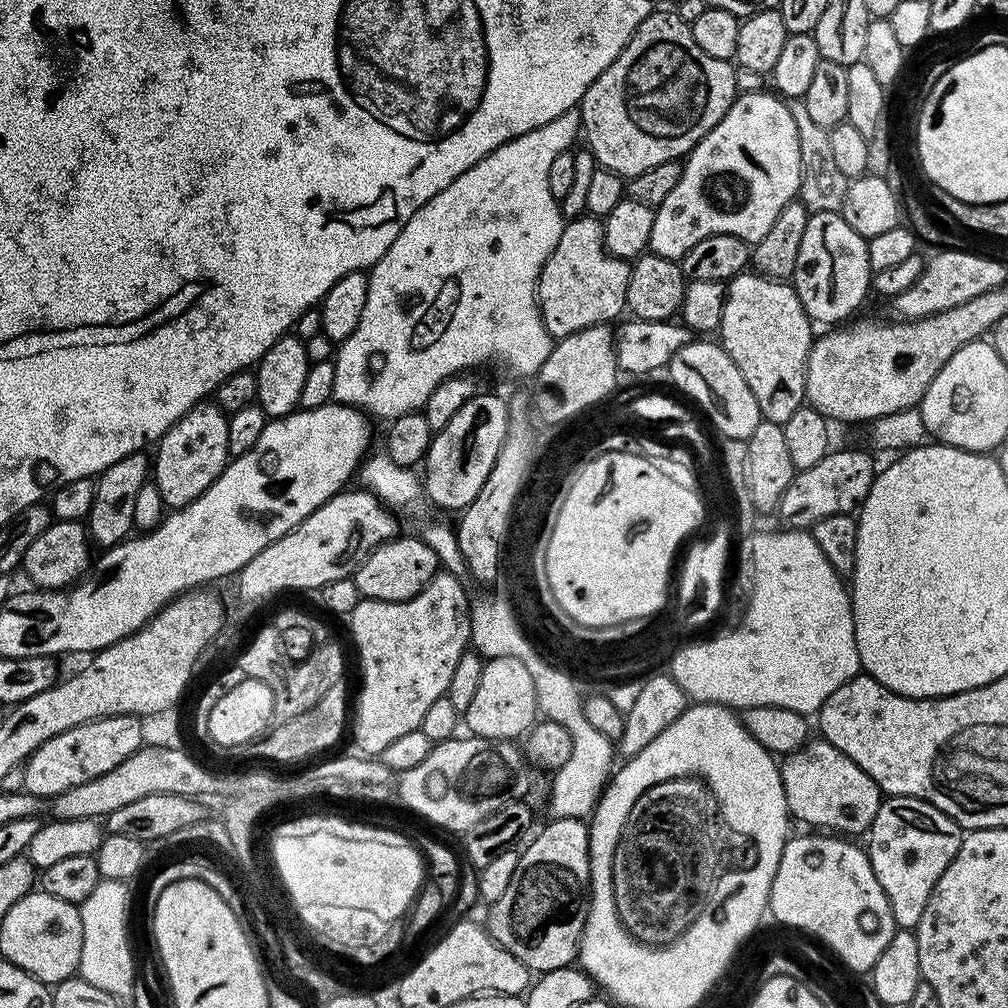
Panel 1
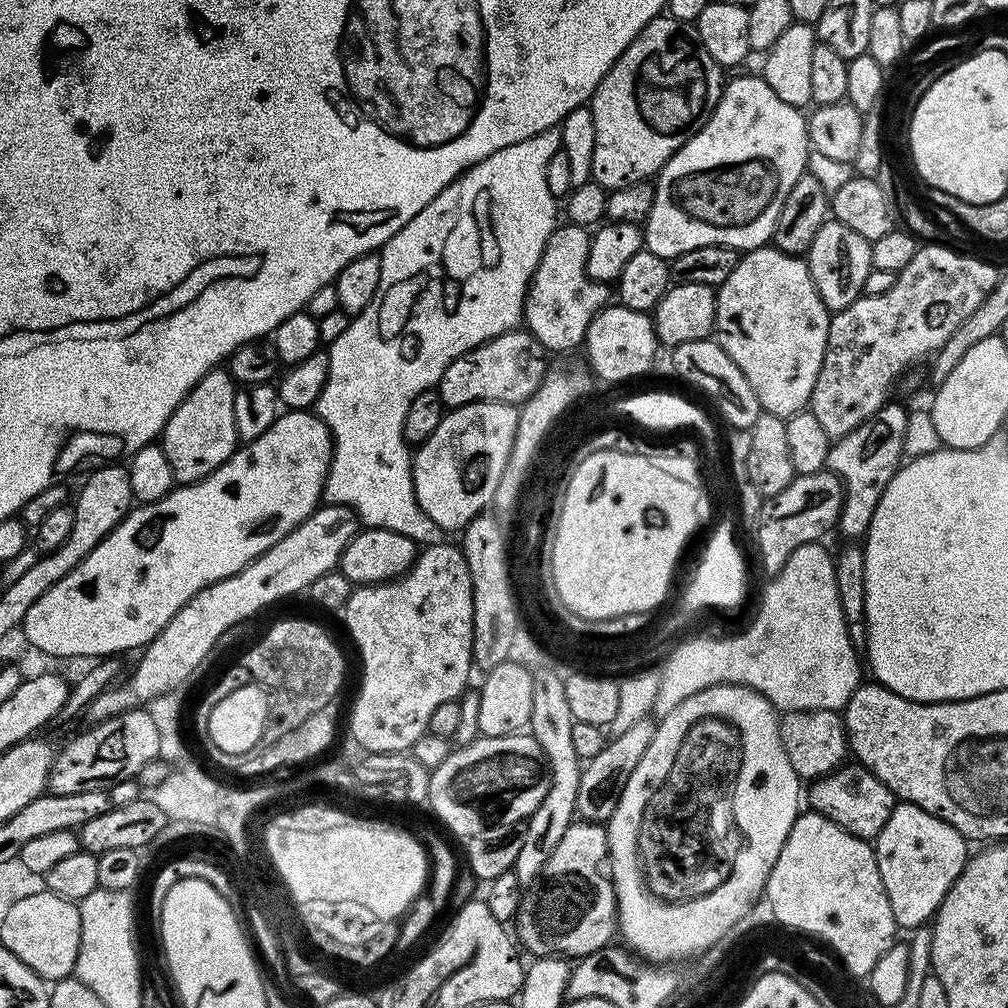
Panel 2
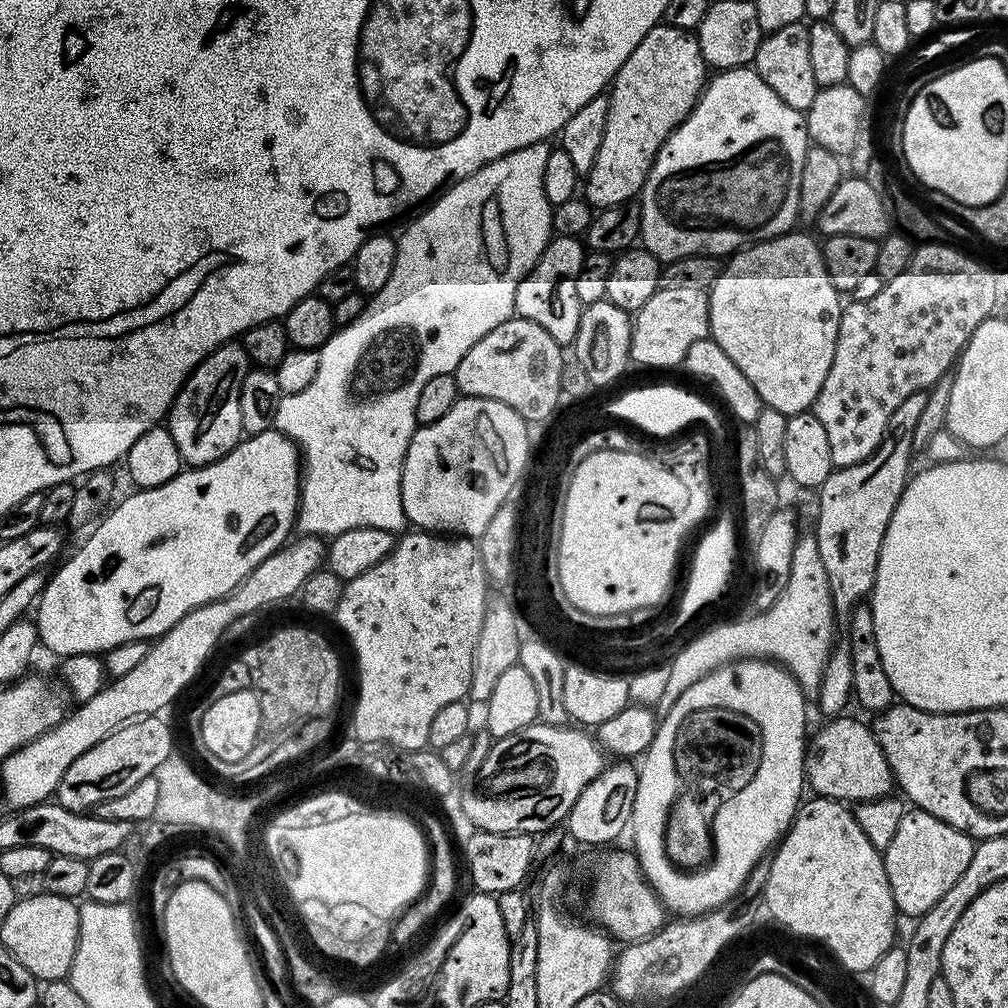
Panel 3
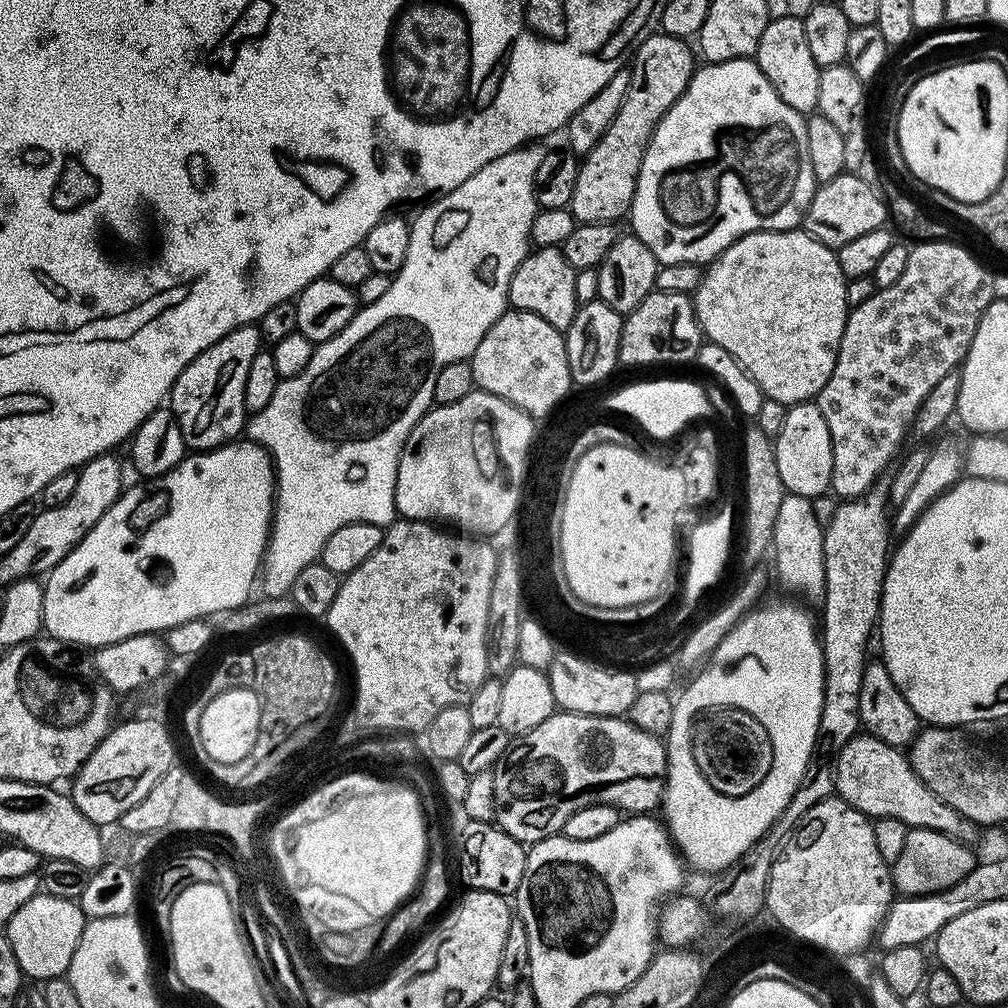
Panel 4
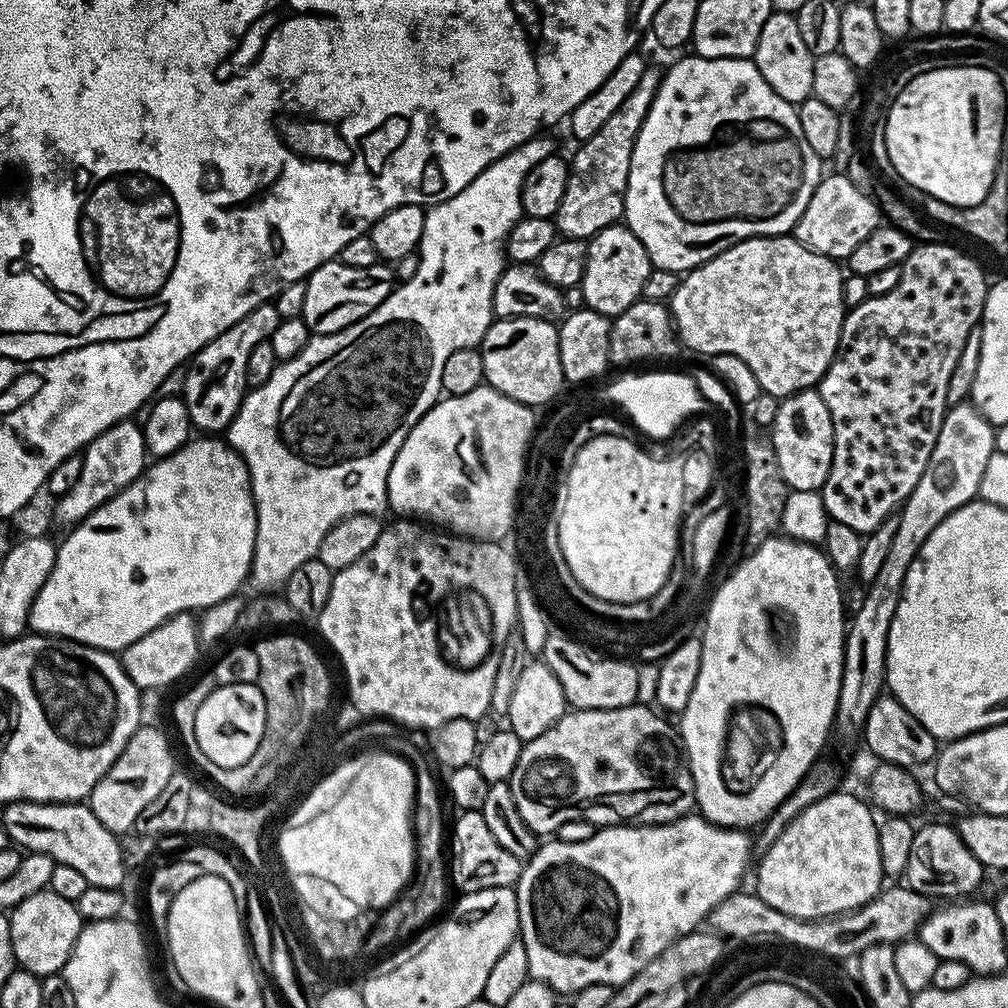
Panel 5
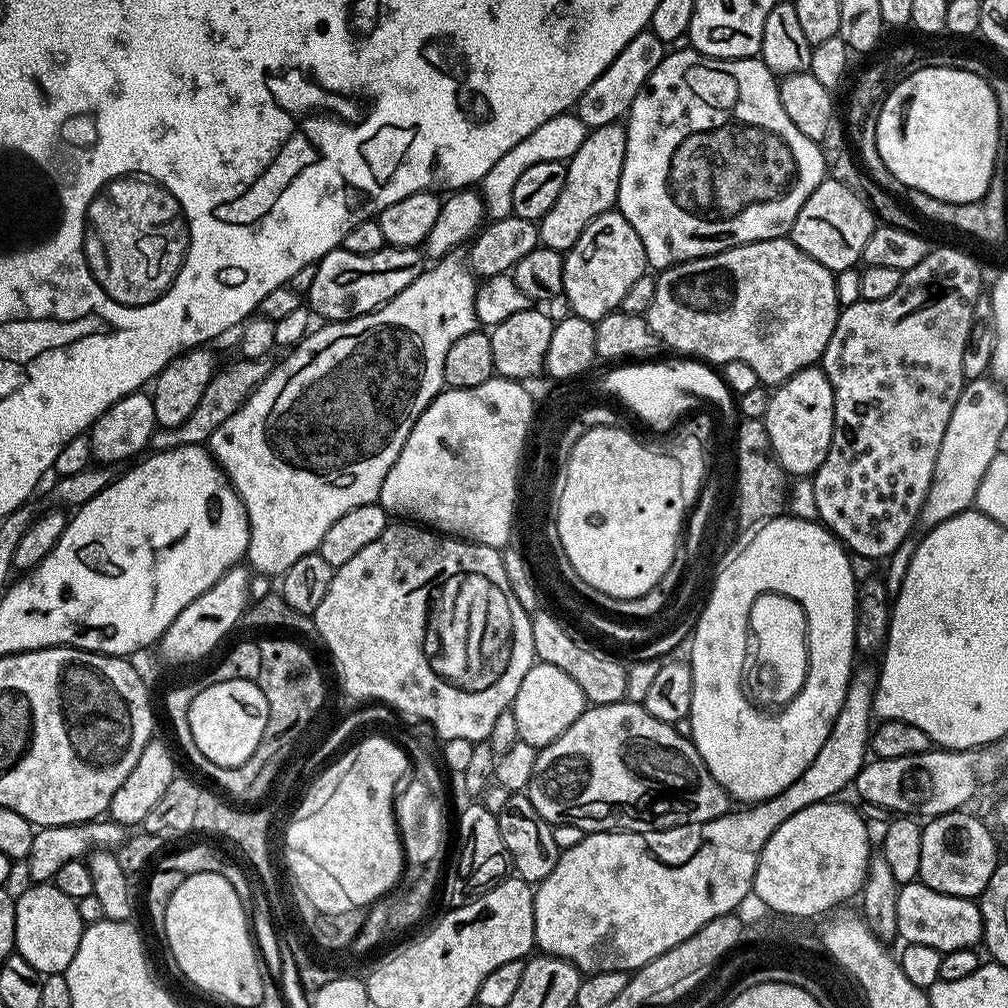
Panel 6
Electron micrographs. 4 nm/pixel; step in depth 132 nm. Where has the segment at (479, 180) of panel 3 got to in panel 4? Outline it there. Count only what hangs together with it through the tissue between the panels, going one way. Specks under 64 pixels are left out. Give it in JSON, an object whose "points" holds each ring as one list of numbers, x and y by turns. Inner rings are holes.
{"points":[[533,142,525,144,522,148,515,148,512,152,502,154,502,158,494,158,494,162,490,162,486,166,482,166,482,170,478,170,478,174,474,174,470,178,466,178,466,182,462,182,462,186,458,186,454,190,443,193,439,198,433,199,427,206,416,216,416,221,413,219,410,224,410,246,406,246,406,262,402,262,400,269,395,272,390,282,390,290,386,290,386,294,382,294,382,298,378,298,378,302,370,302,363,305,357,311,356,317,346,325,334,338,324,341,322,344,315,345,310,362,306,362,306,370,302,370,302,374,294,374,290,378,280,381,278,390,274,390,274,394,270,398,270,402,266,402,266,406,261,412,255,413,247,421,246,436,247,439,253,440,256,444,261,444,264,449,272,456,272,466,276,469,276,498,274,501,274,511,272,513,272,527,268,538,268,544,264,548,264,558,260,565,258,573,258,588,264,596,288,596,294,586,294,578,298,574,298,570,306,570,306,566,317,563,322,554,322,546,326,546,326,538,330,538,330,534,334,534,334,530,339,530,342,526,350,526,350,522,370,522,371,524,379,524,387,526,397,519,398,513,396,510,396,479,398,478,398,462,400,455,404,449,406,438,414,430,414,426,424,416,424,413,429,408,433,407,434,401,432,395,434,394,434,378,438,378,438,370,442,370,442,366,446,366,450,362,458,362,459,360,468,360,474,354,474,350,478,346,478,342,482,342,482,338,486,334,486,330,490,330,490,326,494,326,494,322,498,322,498,318,503,316,506,309,509,307,508,302,508,287,510,286,510,278,514,274,514,270,518,270,518,266,524,260,525,256,530,251,530,241,528,235,530,234,530,226,534,222,538,205,534,198,534,173,537,172,539,164,542,163,546,148,543,143]]}

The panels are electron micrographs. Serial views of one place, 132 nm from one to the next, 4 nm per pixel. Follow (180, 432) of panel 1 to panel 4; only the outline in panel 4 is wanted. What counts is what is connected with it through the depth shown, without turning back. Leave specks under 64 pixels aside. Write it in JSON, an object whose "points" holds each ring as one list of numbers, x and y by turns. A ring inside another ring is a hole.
{"points":[[255,323,230,330,214,346,202,350,182,370,170,393,170,410,176,415,185,445,192,450,220,448,239,437,246,428,244,391,250,362,262,350,260,329]]}

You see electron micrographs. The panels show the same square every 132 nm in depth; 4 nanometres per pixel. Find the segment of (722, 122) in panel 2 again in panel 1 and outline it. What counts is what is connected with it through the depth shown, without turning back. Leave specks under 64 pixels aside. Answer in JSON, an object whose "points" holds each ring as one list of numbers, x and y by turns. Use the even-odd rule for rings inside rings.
{"points":[[768,92,737,95,722,122,688,153,678,186,656,209,648,243,655,255,678,262,690,246,710,234,734,234,754,245,778,219,782,206,797,199,801,180,798,127,787,103]]}

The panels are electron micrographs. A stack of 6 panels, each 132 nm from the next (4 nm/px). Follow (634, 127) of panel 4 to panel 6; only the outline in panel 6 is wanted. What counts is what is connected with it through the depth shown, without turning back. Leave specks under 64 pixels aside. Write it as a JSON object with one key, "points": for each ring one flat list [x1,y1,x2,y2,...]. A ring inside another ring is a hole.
{"points":[[617,122,593,128,585,135,582,146,578,146,572,159,567,161,566,186,562,186,562,194,558,194,554,206,550,206,550,210,546,210,544,217,538,221,543,247,566,254,574,242,582,238,582,230,586,230,594,218,617,207,618,186,626,158,627,133,627,127]]}

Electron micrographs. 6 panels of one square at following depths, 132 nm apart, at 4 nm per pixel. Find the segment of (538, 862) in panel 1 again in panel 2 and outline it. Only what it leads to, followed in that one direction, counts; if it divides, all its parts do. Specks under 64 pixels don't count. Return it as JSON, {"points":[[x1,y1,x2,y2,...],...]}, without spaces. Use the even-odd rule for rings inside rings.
{"points":[[577,819,566,830,566,834,562,834,562,842,554,846,554,854,546,858,540,871,540,880,544,882,531,885,520,898,520,909,516,912,514,921,514,936,525,953,533,952,531,955,536,958,541,956,579,958,586,954,594,954,613,943,618,932,618,917,612,882,602,867,607,858,608,829,604,824,592,824,588,820]]}

